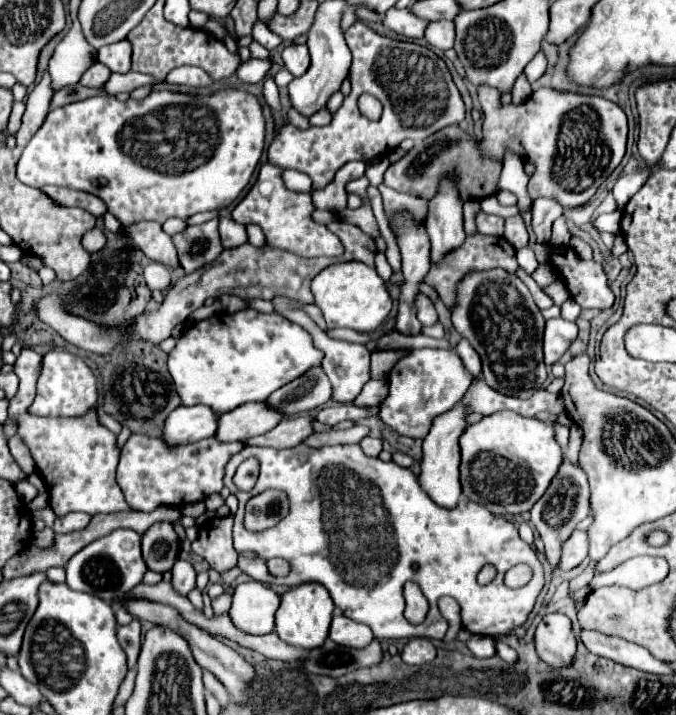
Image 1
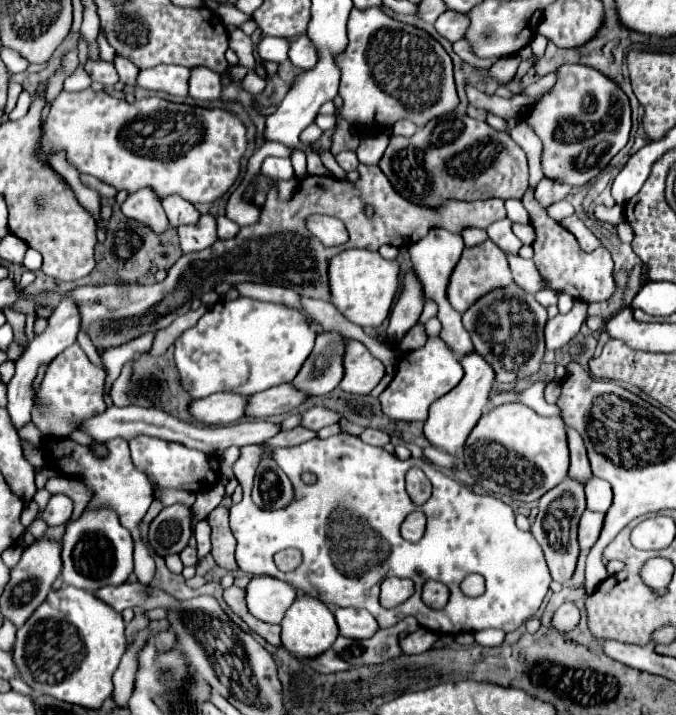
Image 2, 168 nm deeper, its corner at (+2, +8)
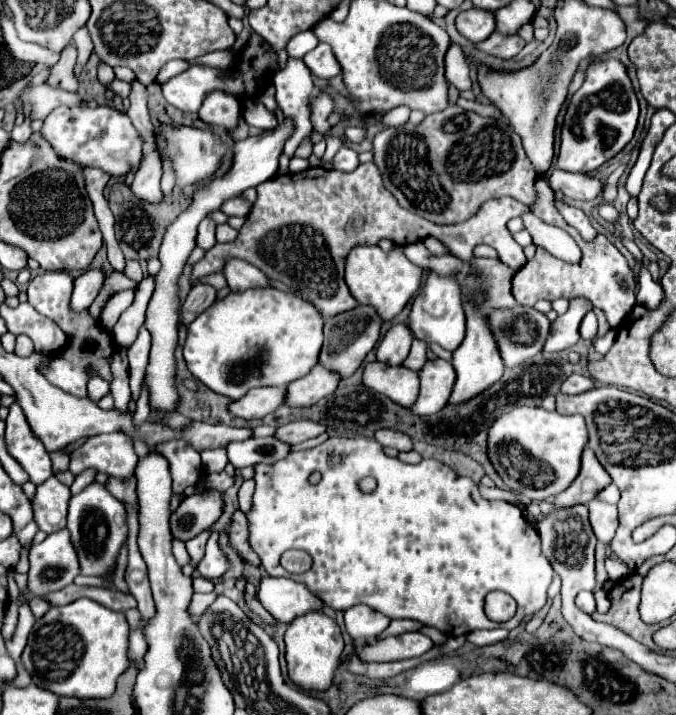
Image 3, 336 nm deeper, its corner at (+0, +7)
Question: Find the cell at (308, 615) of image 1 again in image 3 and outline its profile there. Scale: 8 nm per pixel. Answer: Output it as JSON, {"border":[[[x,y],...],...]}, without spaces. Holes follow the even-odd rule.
{"border":[[[310,612],[290,622],[284,642],[286,642],[286,662],[288,662],[290,680],[300,690],[306,690],[310,694],[326,692],[332,686],[332,678],[340,664],[340,656],[344,650],[340,626],[322,612]]]}

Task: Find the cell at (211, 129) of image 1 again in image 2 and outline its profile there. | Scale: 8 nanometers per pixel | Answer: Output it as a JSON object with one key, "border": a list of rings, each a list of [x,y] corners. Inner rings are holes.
{"border":[[[88,87],[78,93],[62,91],[54,99],[42,127],[38,155],[44,165],[50,165],[50,155],[60,153],[64,149],[68,163],[74,165],[78,173],[92,175],[116,187],[116,191],[126,191],[128,195],[132,195],[132,191],[138,191],[140,187],[152,187],[158,199],[180,195],[186,201],[198,205],[214,203],[230,191],[230,187],[240,175],[240,161],[246,151],[246,145],[246,125],[240,117],[226,109],[190,107],[184,103],[160,99],[156,95],[128,103],[126,99],[116,99],[106,95],[104,91],[92,91]]]}

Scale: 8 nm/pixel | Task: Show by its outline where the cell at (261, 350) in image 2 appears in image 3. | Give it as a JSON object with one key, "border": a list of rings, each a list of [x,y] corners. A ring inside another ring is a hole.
{"border":[[[250,288],[246,292],[230,292],[226,298],[216,300],[202,316],[188,326],[184,344],[184,358],[188,370],[204,382],[210,390],[228,398],[242,398],[256,386],[280,386],[306,376],[316,364],[322,348],[324,316],[320,310],[296,292],[282,292],[276,288]]]}

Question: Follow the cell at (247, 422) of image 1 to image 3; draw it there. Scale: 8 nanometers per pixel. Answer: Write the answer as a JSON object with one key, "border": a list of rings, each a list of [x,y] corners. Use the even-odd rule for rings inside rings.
{"border":[[[316,366],[310,374],[306,374],[304,378],[292,382],[286,390],[286,404],[290,406],[312,406],[318,400],[322,400],[324,396],[332,394],[336,390],[340,382],[338,372],[328,370],[324,366]]]}

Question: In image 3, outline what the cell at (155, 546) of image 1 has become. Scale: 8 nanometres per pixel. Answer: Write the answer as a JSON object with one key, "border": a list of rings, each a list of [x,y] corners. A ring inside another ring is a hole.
{"border":[[[204,490],[202,494],[184,498],[170,518],[172,536],[184,542],[198,536],[204,528],[210,528],[220,518],[222,508],[224,492],[220,490]]]}

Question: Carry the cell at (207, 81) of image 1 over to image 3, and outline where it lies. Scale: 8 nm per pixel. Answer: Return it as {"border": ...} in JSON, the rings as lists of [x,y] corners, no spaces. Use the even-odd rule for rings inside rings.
{"border":[[[212,92],[206,96],[202,108],[200,108],[200,120],[206,124],[222,126],[228,132],[238,126],[240,120],[240,104],[234,96],[224,92]]]}

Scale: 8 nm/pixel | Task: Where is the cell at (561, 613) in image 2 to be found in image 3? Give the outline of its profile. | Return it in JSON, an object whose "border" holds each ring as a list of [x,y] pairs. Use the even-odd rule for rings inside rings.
{"border":[[[580,592],[576,596],[576,606],[582,608],[586,614],[592,614],[596,610],[596,602],[594,602],[594,594],[592,592]]]}

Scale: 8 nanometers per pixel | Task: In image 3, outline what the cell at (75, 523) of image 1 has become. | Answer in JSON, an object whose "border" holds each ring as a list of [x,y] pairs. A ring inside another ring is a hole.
{"border":[[[50,476],[46,484],[36,486],[38,498],[34,494],[32,510],[34,510],[34,522],[38,528],[46,534],[58,532],[66,526],[66,510],[70,500],[70,488],[62,484],[58,478]]]}

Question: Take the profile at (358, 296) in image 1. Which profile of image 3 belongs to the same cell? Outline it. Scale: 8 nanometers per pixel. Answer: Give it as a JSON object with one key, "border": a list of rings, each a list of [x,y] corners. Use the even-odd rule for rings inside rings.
{"border":[[[356,246],[346,258],[344,278],[352,296],[360,304],[372,304],[386,322],[398,316],[402,308],[408,304],[408,300],[418,292],[422,276],[424,270],[404,256],[402,246],[394,246],[394,250],[390,252],[384,252],[380,246]]]}

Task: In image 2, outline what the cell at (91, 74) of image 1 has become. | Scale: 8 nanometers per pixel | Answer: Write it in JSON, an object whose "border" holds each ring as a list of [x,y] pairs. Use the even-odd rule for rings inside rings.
{"border":[[[88,59],[84,69],[86,69],[86,73],[90,75],[92,81],[100,81],[102,85],[114,85],[118,81],[118,73],[116,73],[114,65],[108,63],[108,61]]]}

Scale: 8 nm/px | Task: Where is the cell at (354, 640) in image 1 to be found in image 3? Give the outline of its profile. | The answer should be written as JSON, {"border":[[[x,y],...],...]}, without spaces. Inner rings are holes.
{"border":[[[358,604],[358,606],[352,606],[344,612],[344,624],[346,624],[348,634],[354,640],[356,638],[370,640],[388,628],[390,618],[378,610],[372,610],[366,604]]]}

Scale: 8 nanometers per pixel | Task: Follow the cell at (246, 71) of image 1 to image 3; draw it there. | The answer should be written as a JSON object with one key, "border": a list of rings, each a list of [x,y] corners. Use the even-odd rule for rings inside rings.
{"border":[[[306,30],[306,32],[296,34],[296,36],[288,42],[286,50],[288,50],[288,56],[292,56],[292,58],[302,58],[306,52],[314,50],[318,44],[320,44],[320,42],[318,42],[318,38],[314,36],[314,32]]]}

